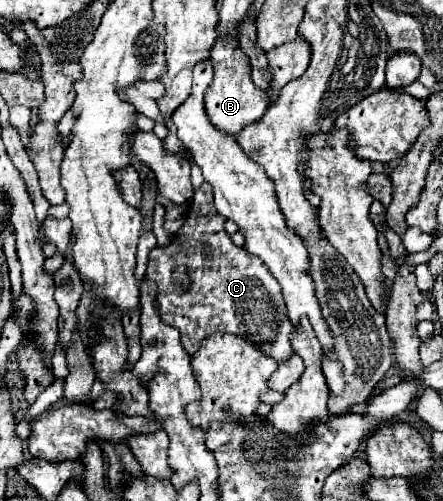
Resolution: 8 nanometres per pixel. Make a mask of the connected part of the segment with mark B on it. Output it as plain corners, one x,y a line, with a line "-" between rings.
214,43
212,47
212,65
214,65
214,79
206,91
206,113
212,121
212,125
220,131
224,131
230,137
238,137
238,133
256,121
262,119
262,115
268,109
268,95
256,87
250,79
250,63
244,51
230,43

